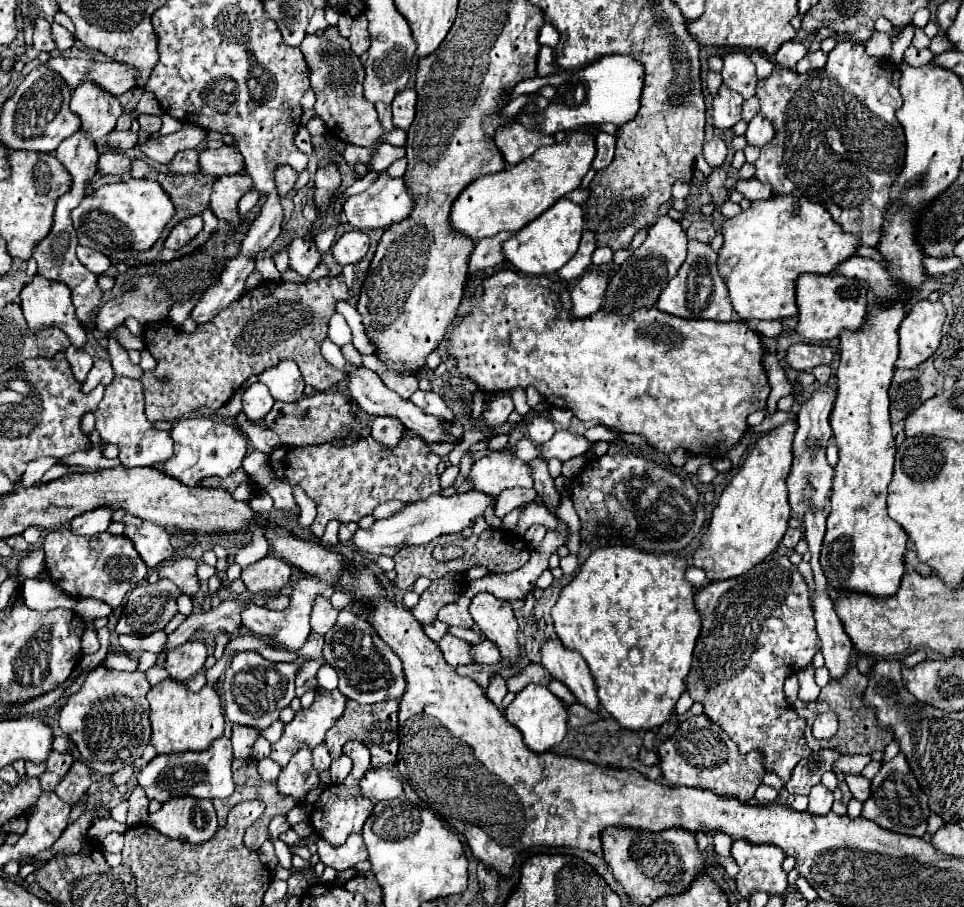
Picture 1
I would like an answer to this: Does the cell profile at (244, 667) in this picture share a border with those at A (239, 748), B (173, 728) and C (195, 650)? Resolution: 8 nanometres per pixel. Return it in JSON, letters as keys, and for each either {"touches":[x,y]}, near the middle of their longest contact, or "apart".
{"A":{"touches":[249,726]},"B":{"touches":[223,712]},"C":"apart"}

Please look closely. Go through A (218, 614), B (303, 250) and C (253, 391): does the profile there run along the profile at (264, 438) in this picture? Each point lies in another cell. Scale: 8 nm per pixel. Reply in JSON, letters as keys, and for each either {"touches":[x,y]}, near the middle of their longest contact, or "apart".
{"A":"apart","B":"apart","C":{"touches":[248,419]}}

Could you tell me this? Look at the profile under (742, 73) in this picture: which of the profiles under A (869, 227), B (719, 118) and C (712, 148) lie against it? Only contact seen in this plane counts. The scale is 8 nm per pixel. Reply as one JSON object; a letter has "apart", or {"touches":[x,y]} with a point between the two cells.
{"A":{"touches":[755,86]},"B":{"touches":[734,90]},"C":"apart"}

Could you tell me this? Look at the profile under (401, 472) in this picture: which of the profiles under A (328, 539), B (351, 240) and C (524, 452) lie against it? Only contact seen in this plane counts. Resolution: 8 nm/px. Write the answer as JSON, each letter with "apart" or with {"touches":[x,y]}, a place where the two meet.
{"A":{"touches":[327,524]},"B":"apart","C":"apart"}

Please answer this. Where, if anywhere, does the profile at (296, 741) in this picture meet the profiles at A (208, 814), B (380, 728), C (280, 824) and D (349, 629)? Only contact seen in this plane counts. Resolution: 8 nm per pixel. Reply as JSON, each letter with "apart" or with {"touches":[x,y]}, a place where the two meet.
{"A":"apart","B":{"touches":[336,721]},"C":"apart","D":{"touches":[343,694]}}

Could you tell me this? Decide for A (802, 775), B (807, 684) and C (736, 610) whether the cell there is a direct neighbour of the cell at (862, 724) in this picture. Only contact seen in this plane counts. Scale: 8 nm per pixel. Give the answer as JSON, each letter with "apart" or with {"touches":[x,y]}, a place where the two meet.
{"A":{"touches":[828,749]},"B":{"touches":[810,701]},"C":{"touches":[798,713]}}

